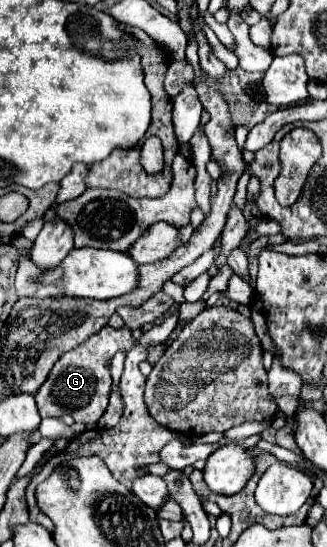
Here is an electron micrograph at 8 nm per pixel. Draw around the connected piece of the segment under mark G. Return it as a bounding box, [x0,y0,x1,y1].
[35,325,135,425]

